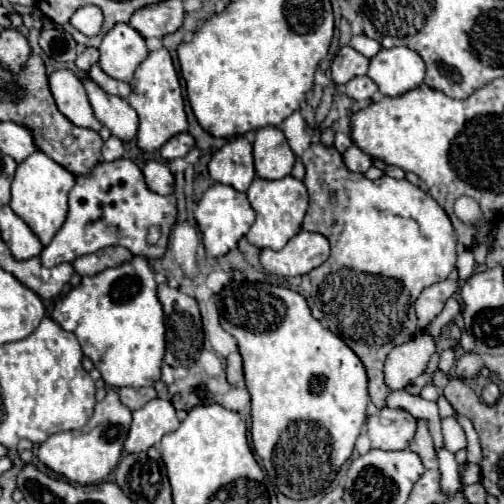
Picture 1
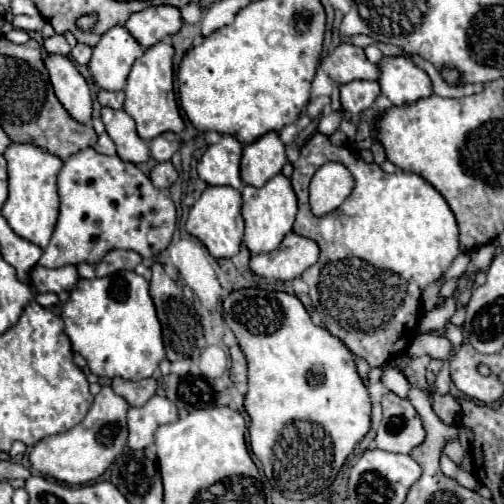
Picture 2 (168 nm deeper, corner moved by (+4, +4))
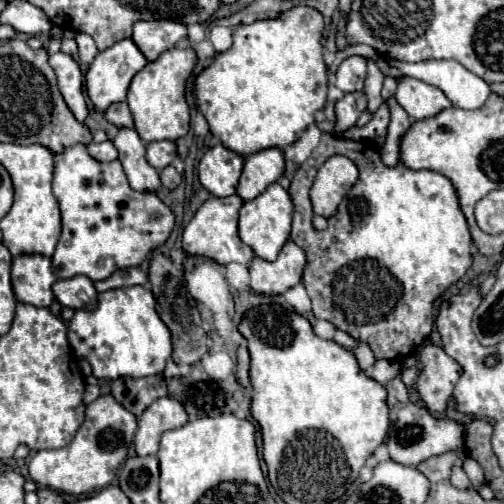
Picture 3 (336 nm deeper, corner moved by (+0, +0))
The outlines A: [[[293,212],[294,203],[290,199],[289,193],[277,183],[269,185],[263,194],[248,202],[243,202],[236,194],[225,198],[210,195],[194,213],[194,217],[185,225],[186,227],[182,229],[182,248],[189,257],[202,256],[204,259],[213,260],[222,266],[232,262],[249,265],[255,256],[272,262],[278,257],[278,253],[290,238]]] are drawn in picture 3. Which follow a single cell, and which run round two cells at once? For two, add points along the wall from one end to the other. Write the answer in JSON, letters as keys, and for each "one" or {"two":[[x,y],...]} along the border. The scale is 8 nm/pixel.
{"A":{"two":[[244,202],[238,210],[237,234],[255,255]]}}

